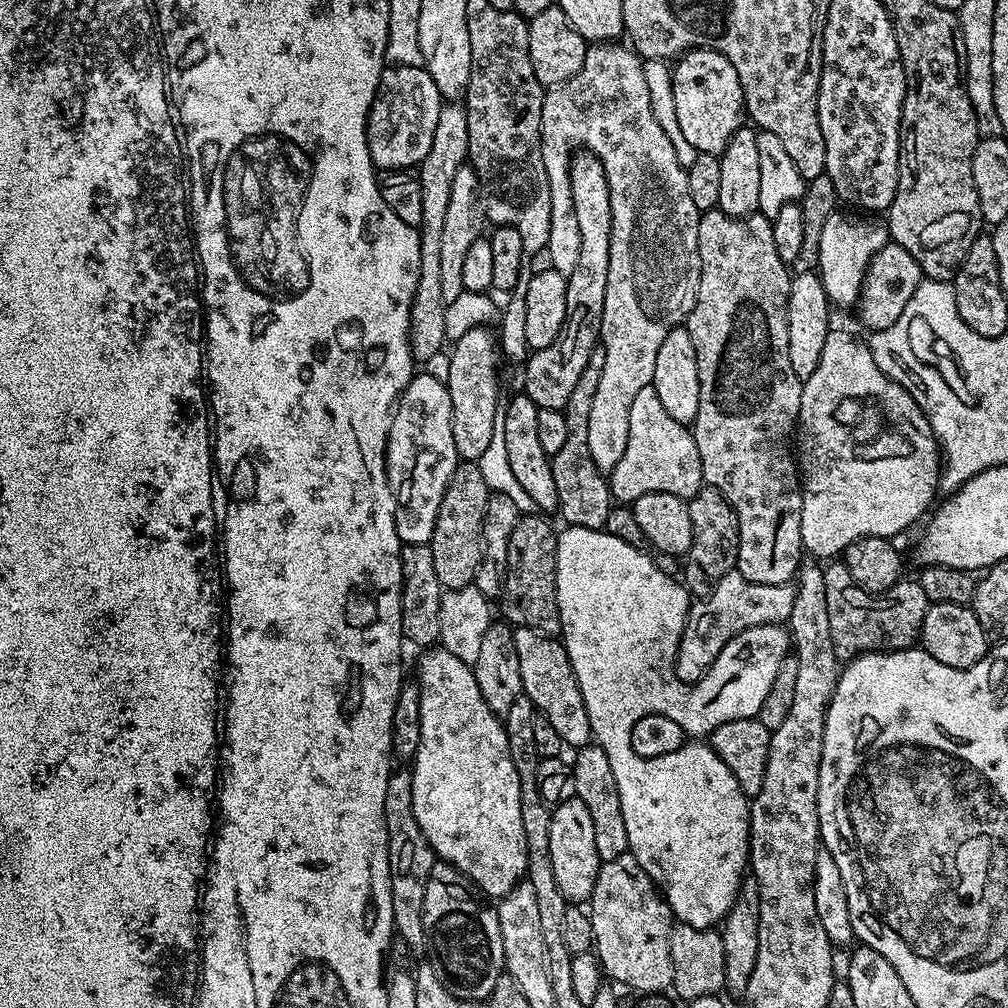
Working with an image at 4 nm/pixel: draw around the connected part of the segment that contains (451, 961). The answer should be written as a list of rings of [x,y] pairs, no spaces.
[[[436,862],[433,866],[426,882],[424,930],[427,955],[446,990],[450,990],[454,998],[487,1001],[494,990],[494,982],[506,972],[502,926],[495,907],[453,864]]]

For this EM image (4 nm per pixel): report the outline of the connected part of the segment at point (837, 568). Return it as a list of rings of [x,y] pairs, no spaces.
[[[842,562],[829,563],[825,567],[824,577],[830,638],[834,638],[837,656],[851,658],[863,652],[897,652],[913,647],[919,641],[922,622],[930,603],[919,579],[904,578],[884,592],[865,592],[863,588],[850,586],[848,568]]]

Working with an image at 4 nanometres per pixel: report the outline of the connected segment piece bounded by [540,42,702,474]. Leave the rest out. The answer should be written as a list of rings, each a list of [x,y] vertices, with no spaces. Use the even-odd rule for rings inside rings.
[[[596,42],[591,45],[582,62],[582,70],[574,74],[565,84],[557,84],[549,87],[544,94],[544,105],[542,106],[542,122],[540,123],[540,145],[542,146],[542,162],[546,167],[547,182],[550,186],[550,238],[547,248],[551,253],[553,269],[558,270],[558,274],[569,276],[578,266],[578,250],[582,250],[582,238],[578,234],[578,218],[574,216],[573,199],[570,198],[570,174],[569,163],[572,160],[572,153],[583,146],[587,151],[593,152],[602,162],[606,170],[606,182],[610,186],[610,206],[612,207],[612,237],[610,238],[610,270],[606,278],[606,302],[604,303],[604,313],[602,314],[602,326],[600,327],[599,343],[606,350],[606,366],[602,366],[602,382],[598,382],[598,391],[594,393],[594,406],[590,406],[590,458],[594,458],[594,466],[598,466],[601,472],[611,473],[614,466],[622,459],[622,454],[626,450],[626,438],[630,438],[630,406],[634,406],[634,394],[638,390],[649,387],[654,378],[654,358],[658,358],[658,349],[662,347],[662,342],[666,339],[666,334],[670,330],[681,327],[687,321],[690,310],[696,301],[698,286],[700,285],[700,255],[698,254],[698,222],[701,212],[690,202],[690,186],[688,185],[688,173],[678,162],[678,154],[666,138],[666,130],[658,126],[658,118],[654,118],[652,107],[650,106],[650,90],[646,90],[646,74],[644,73],[644,60],[637,56],[631,47],[623,48],[620,42]],[[636,168],[640,172],[649,172],[652,180],[640,180],[636,173]]]

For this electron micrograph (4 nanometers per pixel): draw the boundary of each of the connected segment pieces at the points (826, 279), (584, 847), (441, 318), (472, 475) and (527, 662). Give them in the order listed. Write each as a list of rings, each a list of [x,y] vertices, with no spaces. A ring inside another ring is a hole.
[[[837,210],[822,226],[822,242],[818,242],[818,275],[828,295],[829,305],[848,308],[860,299],[864,275],[878,250],[890,242],[887,223],[857,214],[852,210]],[[856,215],[856,216],[855,216]],[[865,216],[865,217],[864,217]],[[872,219],[872,220],[867,220]]]
[[[575,798],[555,805],[550,818],[550,862],[554,862],[554,882],[558,882],[558,890],[562,890],[564,899],[569,902],[591,901],[594,882],[598,878],[598,870],[602,861],[598,858],[598,849],[594,843],[594,821],[590,819],[590,810]]]
[[[460,102],[441,103],[438,110],[438,122],[434,126],[434,142],[430,142],[430,150],[426,158],[418,165],[418,175],[422,186],[422,222],[418,226],[420,234],[420,273],[418,274],[418,290],[414,294],[414,302],[410,310],[410,330],[408,341],[412,347],[413,361],[432,360],[440,352],[446,337],[446,301],[442,298],[442,225],[446,222],[446,205],[450,202],[450,185],[454,182],[454,174],[467,161],[468,110]]]
[[[460,460],[446,486],[430,545],[441,589],[467,588],[475,581],[476,571],[484,556],[484,519],[489,495],[477,461]]]
[[[516,628],[512,637],[518,654],[518,670],[522,670],[523,695],[530,698],[539,715],[553,724],[554,731],[569,749],[579,750],[593,743],[590,714],[586,714],[586,702],[582,702],[582,690],[563,643],[556,636],[545,636],[529,628]]]

